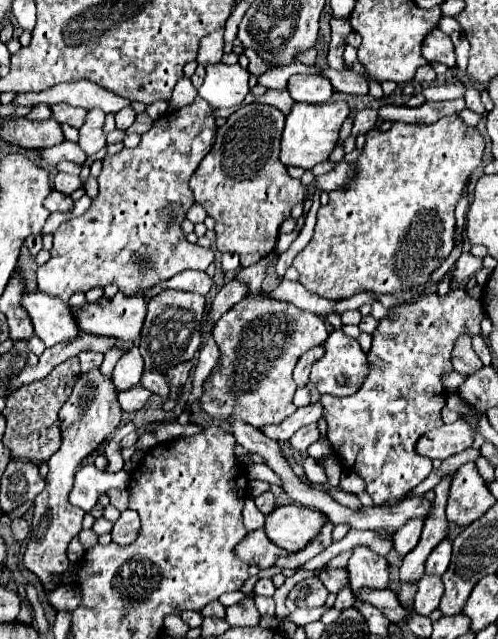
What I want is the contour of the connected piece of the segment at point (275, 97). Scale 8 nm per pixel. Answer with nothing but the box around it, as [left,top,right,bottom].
[259,87,295,115]

